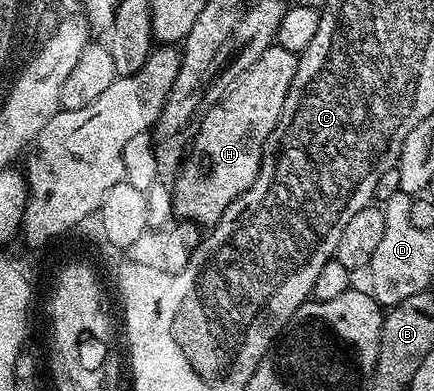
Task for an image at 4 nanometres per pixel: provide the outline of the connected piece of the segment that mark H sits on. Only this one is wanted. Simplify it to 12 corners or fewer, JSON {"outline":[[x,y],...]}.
{"outline":[[276,44],[204,111],[173,180],[212,227],[251,188],[298,55]]}

